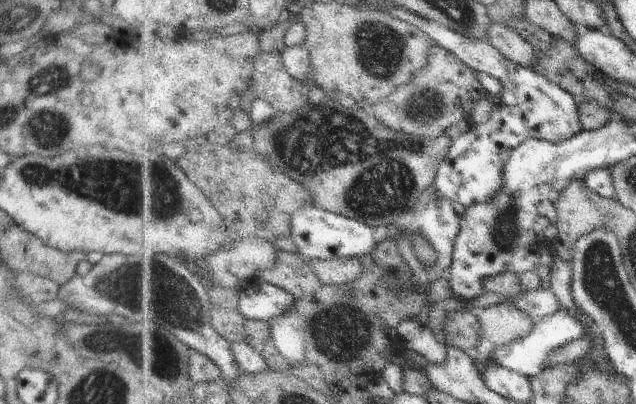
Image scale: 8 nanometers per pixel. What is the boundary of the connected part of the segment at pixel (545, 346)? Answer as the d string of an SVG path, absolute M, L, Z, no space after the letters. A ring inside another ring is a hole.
M561 309L553 315L545 318L539 318L536 325L536 330L525 338L523 341L513 343L512 347L504 347L496 353L495 359L490 359L491 362L500 363L505 367L518 371L523 376L530 378L537 377L544 372L545 364L549 361L549 356L552 351L558 347L568 344L569 342L582 339L585 334L593 330L593 321L590 316L584 315L583 317L573 317L568 310Z

